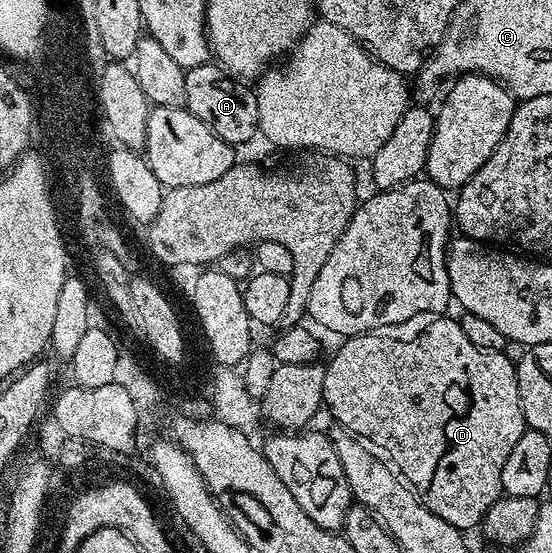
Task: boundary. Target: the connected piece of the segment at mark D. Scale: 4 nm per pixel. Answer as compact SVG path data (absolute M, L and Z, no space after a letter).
M435 316L431 322L419 334L419 342L402 342L399 338L386 338L386 333L372 332L370 334L357 334L346 339L347 342L331 358L331 363L326 363L321 379L321 398L331 409L331 414L336 418L338 425L342 429L366 440L372 447L384 450L388 454L390 465L401 475L404 482L412 487L419 495L419 501L429 512L441 516L449 524L453 524L460 532L467 532L470 526L478 527L483 521L483 517L489 512L489 508L503 494L501 484L501 472L505 468L505 460L509 460L509 452L513 452L517 440L521 440L524 430L528 429L528 424L523 419L521 412L521 400L519 399L519 385L517 384L517 369L514 361L510 362L506 353L498 350L482 350L477 348L477 344L472 344L465 337L465 332L461 332L461 324L454 317Z

